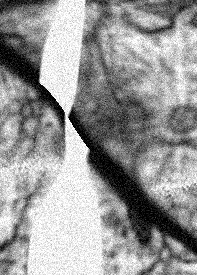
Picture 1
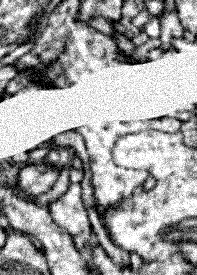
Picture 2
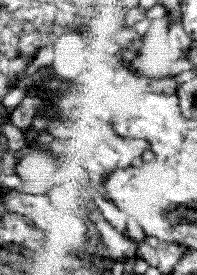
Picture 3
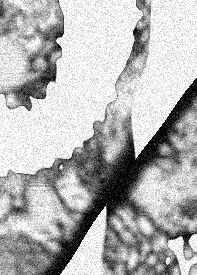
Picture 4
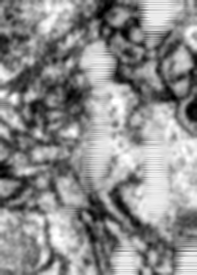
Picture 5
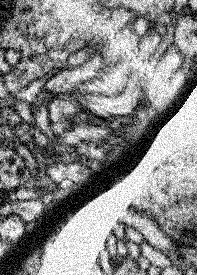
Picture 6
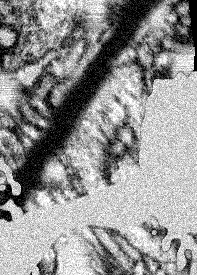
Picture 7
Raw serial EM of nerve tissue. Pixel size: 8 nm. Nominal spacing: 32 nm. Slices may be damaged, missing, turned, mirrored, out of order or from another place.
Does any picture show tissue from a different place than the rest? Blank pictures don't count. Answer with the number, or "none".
1

